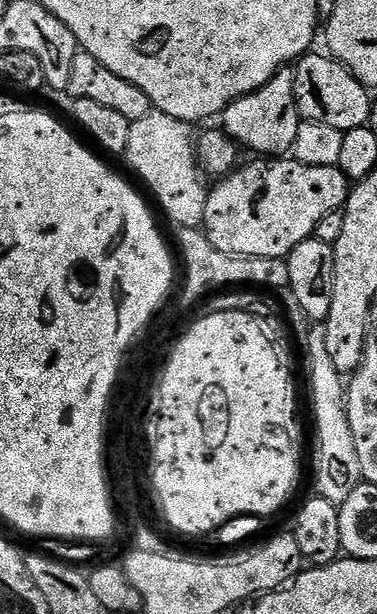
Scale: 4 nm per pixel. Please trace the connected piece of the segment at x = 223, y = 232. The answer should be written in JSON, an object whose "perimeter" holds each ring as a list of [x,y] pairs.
{"perimeter":[[[289,156],[276,160],[253,160],[249,167],[238,168],[216,183],[209,190],[207,212],[203,233],[219,252],[235,256],[263,256],[264,258],[288,259],[289,254],[303,240],[314,237],[319,220],[331,212],[342,209],[349,198],[351,179],[341,171],[340,166],[308,166]]]}

